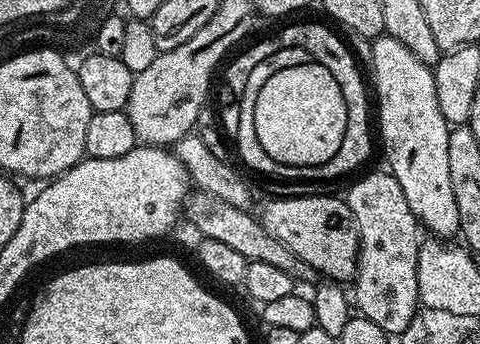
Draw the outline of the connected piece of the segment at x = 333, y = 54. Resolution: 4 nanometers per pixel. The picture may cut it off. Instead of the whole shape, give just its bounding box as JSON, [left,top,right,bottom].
[228,21,375,183]

